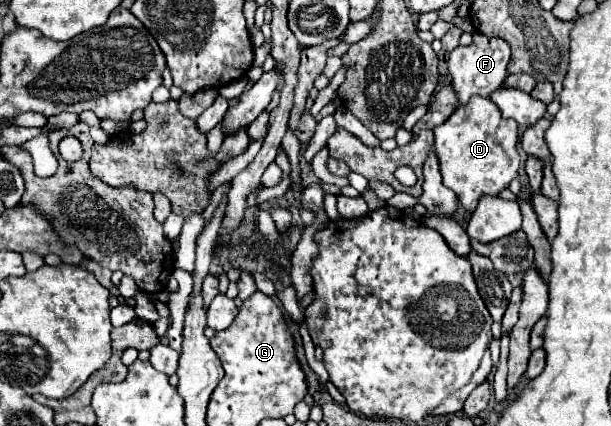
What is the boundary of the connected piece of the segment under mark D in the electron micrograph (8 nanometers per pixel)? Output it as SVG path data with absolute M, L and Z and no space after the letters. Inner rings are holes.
M473 97L435 129L435 153L441 163L443 185L457 193L467 211L473 211L483 195L499 195L517 177L521 159L515 147L517 123L503 119L489 97Z

